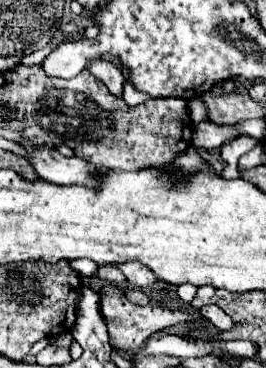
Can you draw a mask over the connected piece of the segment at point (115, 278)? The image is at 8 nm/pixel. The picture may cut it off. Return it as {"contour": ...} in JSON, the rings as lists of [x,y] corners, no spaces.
{"contour":[[[102,265],[98,267],[98,275],[118,287],[122,287],[122,281],[126,281],[126,277],[122,275],[122,271],[116,267],[116,265]]]}

